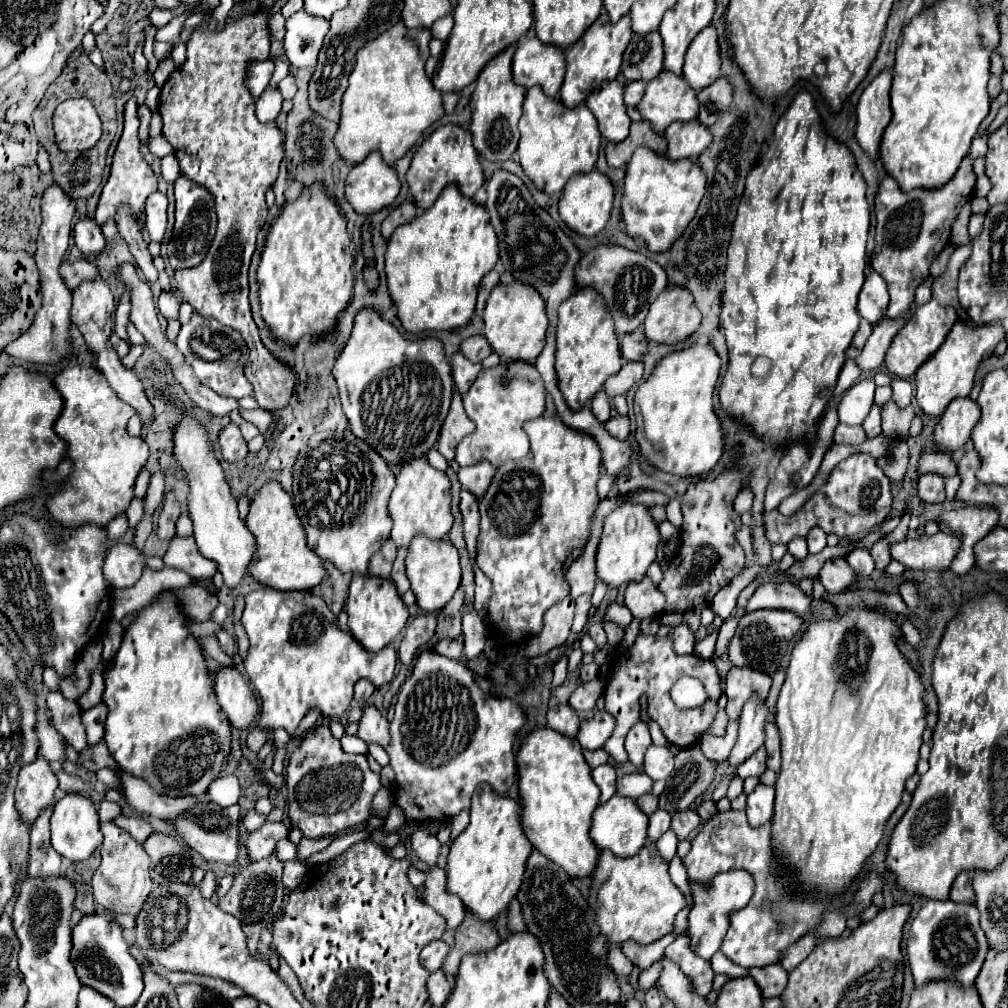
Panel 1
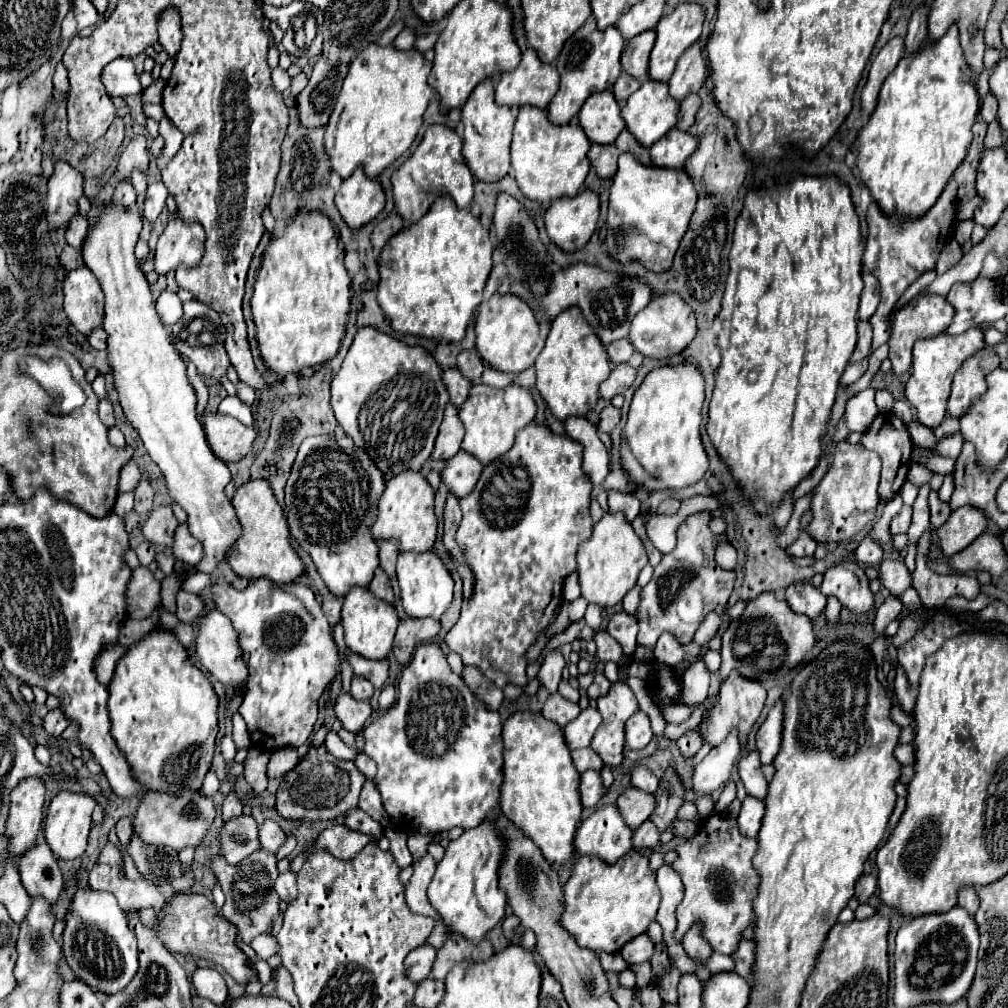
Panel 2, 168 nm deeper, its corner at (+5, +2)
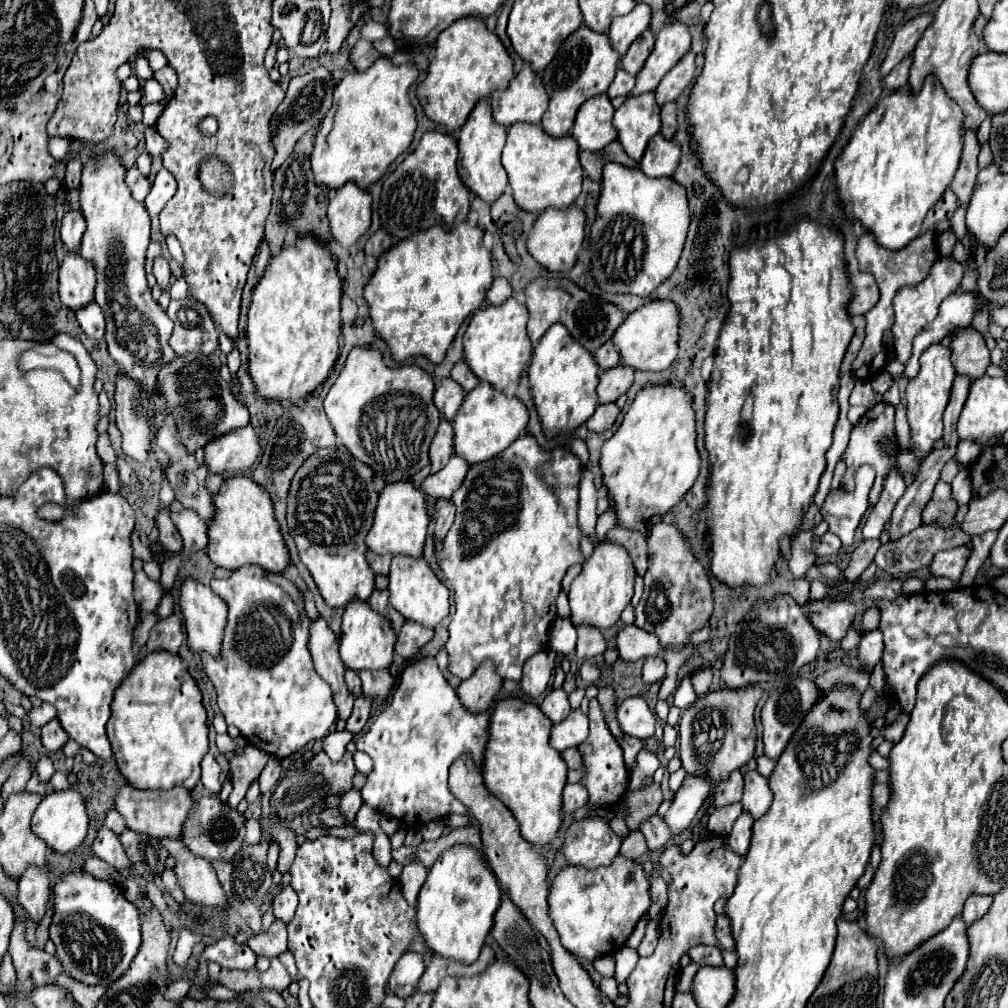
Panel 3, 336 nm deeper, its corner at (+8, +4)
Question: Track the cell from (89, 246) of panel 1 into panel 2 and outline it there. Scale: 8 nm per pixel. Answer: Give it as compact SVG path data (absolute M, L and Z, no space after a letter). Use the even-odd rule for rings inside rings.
M77 214L77 216L71 218L71 222L69 222L67 232L65 232L65 238L67 238L67 242L69 242L73 248L81 248L87 230L89 230L89 222L87 222L81 214Z

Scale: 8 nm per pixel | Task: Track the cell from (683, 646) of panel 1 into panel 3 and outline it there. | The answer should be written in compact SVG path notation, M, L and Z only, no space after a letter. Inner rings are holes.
M650 656L646 658L644 662L644 668L642 668L642 678L644 682L648 684L656 684L664 678L664 672L666 672L666 660L660 658L660 656Z

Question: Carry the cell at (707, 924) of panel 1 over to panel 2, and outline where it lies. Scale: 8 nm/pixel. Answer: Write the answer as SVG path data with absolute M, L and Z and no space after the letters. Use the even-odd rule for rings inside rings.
M695 924L695 926L685 934L685 938L683 938L683 948L685 948L685 952L687 952L687 956L689 956L691 960L697 960L697 962L701 962L701 964L705 964L705 962L711 958L711 954L713 954L711 946L705 942L705 938L701 938L701 926L699 926L699 924Z

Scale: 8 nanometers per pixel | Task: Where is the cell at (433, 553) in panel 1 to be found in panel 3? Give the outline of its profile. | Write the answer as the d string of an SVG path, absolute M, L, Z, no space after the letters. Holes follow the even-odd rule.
M398 554L392 558L392 566L390 566L390 604L406 618L406 620L414 620L422 626L434 628L438 626L450 610L450 592L444 586L444 582L432 572L432 568L428 566L428 562L424 558L412 558L412 556L404 556Z

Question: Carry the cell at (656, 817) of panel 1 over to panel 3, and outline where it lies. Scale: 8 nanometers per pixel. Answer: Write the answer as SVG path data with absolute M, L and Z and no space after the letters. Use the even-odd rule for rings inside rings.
M640 830L636 832L630 832L624 842L622 842L622 848L620 848L620 854L630 858L630 860L638 860L640 856L644 856L648 852L646 848L646 840L644 840L644 834Z

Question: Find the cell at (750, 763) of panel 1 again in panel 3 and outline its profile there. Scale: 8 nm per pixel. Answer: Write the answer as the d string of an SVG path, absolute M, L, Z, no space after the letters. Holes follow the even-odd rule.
M748 772L744 776L744 796L742 806L746 812L750 812L754 818L760 818L772 804L772 790L768 786L768 780L758 772Z

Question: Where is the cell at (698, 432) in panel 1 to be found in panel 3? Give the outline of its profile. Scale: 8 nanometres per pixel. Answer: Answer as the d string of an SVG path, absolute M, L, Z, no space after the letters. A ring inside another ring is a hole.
M670 382L646 384L636 394L636 400L624 414L620 428L602 446L602 456L600 456L604 484L612 496L610 502L616 506L620 526L648 534L650 528L658 524L680 502L682 494L694 486L702 464L700 454L696 450L694 426L696 426L696 414L692 408L692 394L686 388L674 386Z

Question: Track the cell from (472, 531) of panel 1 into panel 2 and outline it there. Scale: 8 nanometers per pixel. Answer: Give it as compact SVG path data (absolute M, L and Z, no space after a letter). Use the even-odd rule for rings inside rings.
M453 494L447 496L447 502L445 502L445 516L443 516L443 544L455 554L461 558L461 550L455 542L455 532L457 532L457 526L461 522L461 510L459 510L459 498L455 498Z

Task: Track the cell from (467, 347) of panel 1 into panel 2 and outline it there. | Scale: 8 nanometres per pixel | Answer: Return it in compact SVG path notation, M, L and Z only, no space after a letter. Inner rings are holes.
M465 350L465 352L461 352L459 358L457 358L457 368L459 368L461 374L465 374L465 378L467 378L471 384L475 384L475 382L479 382L485 366L483 366L477 350Z

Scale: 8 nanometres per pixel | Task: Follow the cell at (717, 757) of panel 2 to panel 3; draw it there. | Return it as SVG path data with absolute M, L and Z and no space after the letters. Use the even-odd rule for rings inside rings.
M688 774L674 796L670 812L664 816L664 822L672 830L674 836L684 832L692 826L698 810L702 808L704 800L708 798L712 782L704 774Z

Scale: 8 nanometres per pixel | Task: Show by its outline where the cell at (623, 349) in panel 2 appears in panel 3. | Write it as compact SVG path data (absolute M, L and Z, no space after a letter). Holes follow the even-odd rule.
M608 340L608 344L602 344L602 346L596 350L594 358L596 358L596 362L598 362L598 366L600 366L602 370L614 368L614 366L620 364L620 354L618 354L618 350L616 350L616 346L614 346L612 340Z

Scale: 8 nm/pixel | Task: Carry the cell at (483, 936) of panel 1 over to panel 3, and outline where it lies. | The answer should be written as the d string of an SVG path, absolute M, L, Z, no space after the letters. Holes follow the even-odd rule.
M484 946L480 952L480 958L474 964L462 964L452 958L442 958L438 954L432 954L430 964L426 966L418 990L422 992L434 992L444 976L476 976L480 974L490 962L494 960L494 952L490 946Z

